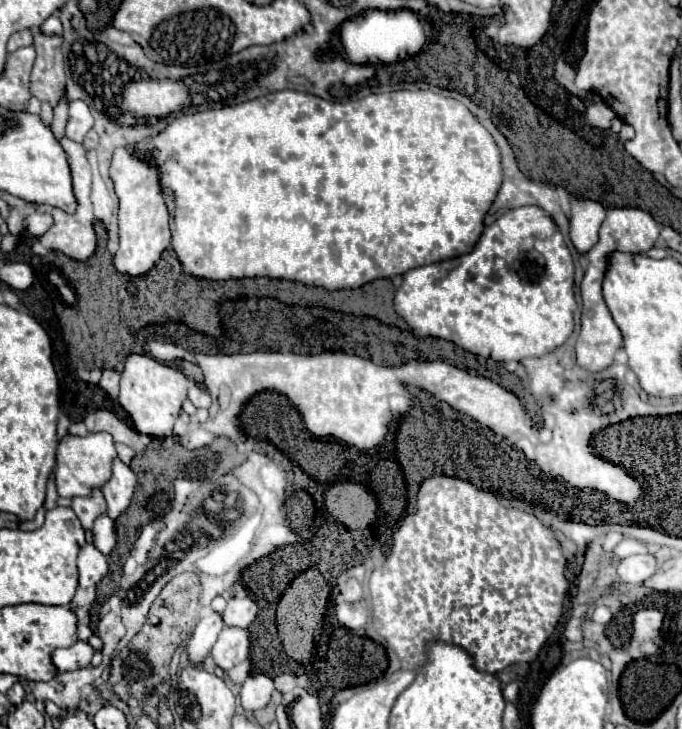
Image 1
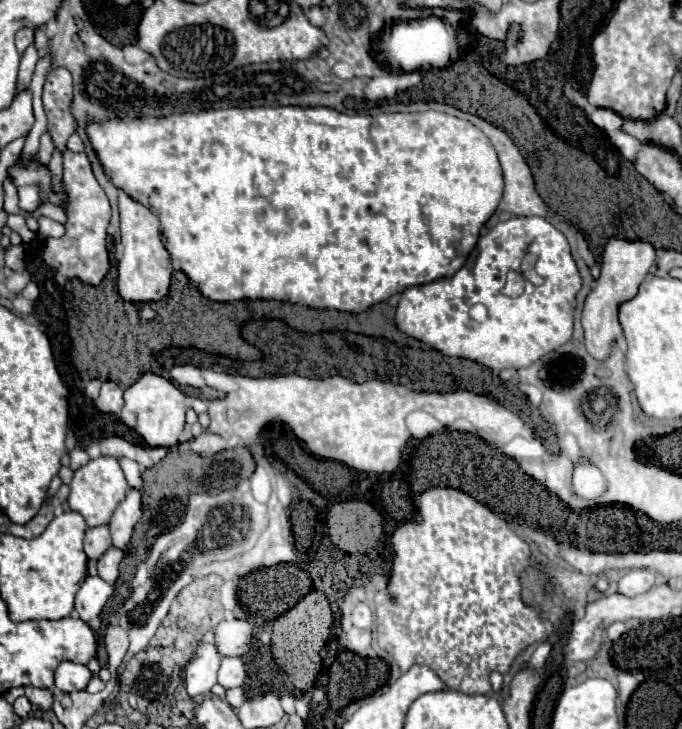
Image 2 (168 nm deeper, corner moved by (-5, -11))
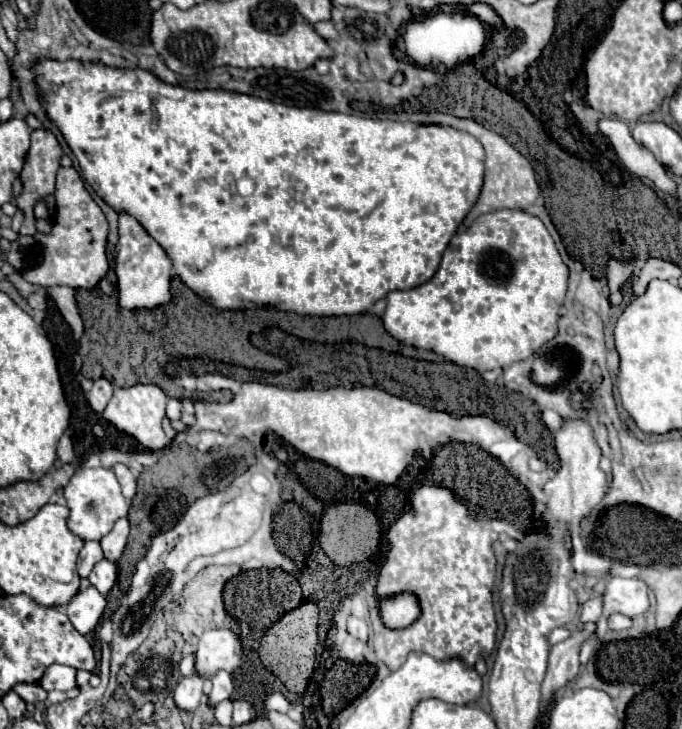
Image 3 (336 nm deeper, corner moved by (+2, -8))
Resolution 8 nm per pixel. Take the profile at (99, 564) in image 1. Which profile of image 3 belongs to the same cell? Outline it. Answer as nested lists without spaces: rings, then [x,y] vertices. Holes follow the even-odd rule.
[[[89,585],[85,591],[79,591],[67,605],[67,617],[71,619],[73,627],[85,635],[89,631],[95,629],[95,625],[99,623],[103,609],[105,609],[107,601],[105,597],[93,587]]]

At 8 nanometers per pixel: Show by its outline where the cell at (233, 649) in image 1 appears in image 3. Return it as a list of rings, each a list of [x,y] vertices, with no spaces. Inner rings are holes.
[[[227,671],[215,673],[213,679],[211,679],[211,683],[213,683],[213,691],[209,693],[209,701],[213,705],[217,705],[219,701],[231,697],[231,693],[233,693],[233,677]]]

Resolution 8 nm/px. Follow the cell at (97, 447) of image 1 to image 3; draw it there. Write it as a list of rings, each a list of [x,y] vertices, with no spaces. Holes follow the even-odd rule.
[[[81,467],[81,469],[77,469],[77,473],[65,485],[63,497],[65,497],[67,507],[71,509],[69,529],[75,535],[79,535],[83,541],[89,541],[89,539],[99,541],[105,533],[109,533],[113,523],[119,517],[125,517],[129,511],[129,503],[121,495],[121,487],[117,483],[115,473],[111,469],[105,469],[105,467],[95,467],[95,469]]]

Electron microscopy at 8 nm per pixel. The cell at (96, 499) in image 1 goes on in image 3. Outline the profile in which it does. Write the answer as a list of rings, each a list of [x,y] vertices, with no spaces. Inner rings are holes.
[[[85,541],[81,553],[79,553],[79,561],[77,561],[77,571],[81,577],[87,577],[93,569],[93,565],[97,561],[103,559],[103,551],[101,551],[101,545],[99,541]]]

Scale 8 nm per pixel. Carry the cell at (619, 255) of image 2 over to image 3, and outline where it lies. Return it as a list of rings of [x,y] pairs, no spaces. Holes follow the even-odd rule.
[[[611,257],[609,263],[607,263],[607,273],[605,273],[605,281],[607,281],[607,287],[609,287],[609,301],[611,305],[621,305],[623,297],[621,297],[621,287],[633,277],[631,273],[631,265],[635,261],[633,259],[617,259],[617,257]]]

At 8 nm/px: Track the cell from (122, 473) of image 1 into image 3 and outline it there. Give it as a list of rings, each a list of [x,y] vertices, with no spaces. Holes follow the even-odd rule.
[[[121,517],[121,519],[113,525],[113,529],[101,539],[101,547],[103,547],[105,559],[117,561],[117,559],[123,555],[127,537],[129,537],[129,519],[127,519],[127,517]]]

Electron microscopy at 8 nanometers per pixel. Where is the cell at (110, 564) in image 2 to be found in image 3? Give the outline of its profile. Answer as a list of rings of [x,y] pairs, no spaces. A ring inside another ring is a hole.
[[[109,559],[99,561],[99,563],[93,567],[91,575],[89,575],[91,585],[97,587],[97,591],[103,593],[103,595],[109,593],[109,589],[111,589],[113,583],[115,583],[115,579],[117,579],[117,567],[115,567],[115,563],[109,561]]]

